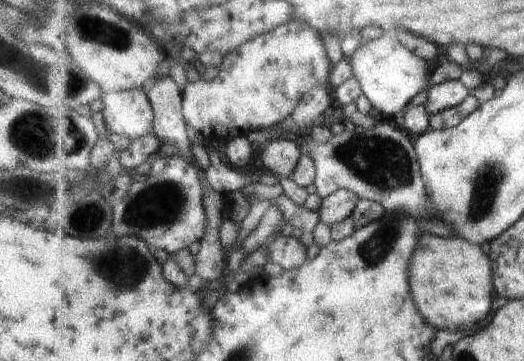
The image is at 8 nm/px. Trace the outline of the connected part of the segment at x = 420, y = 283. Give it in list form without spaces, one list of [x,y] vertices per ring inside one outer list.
[[[428,234],[422,238],[410,264],[410,286],[416,306],[432,326],[440,330],[472,333],[472,328],[481,320],[491,315],[494,318],[498,310],[495,305],[498,293],[494,286],[494,262],[492,253],[486,253],[481,245],[462,237],[443,238]]]

